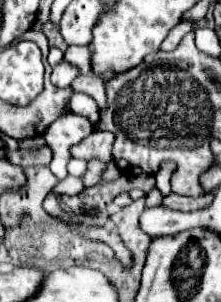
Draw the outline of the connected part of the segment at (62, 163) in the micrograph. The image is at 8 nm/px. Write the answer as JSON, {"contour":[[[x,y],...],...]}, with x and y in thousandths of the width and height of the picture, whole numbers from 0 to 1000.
{"contour":[[[294,374],[249,407],[231,407],[195,440],[195,460],[240,493],[240,533],[222,560],[267,599],[285,599],[312,579],[303,573],[303,533],[321,520],[312,487],[376,467],[412,434],[421,434],[421,414],[394,387]]]}

